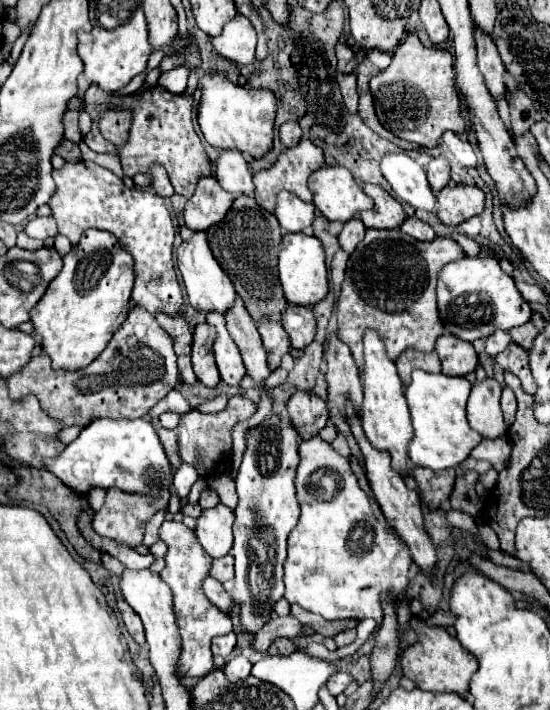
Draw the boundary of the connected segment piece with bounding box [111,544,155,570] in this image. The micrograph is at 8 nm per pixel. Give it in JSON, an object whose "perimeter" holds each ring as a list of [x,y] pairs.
{"perimeter":[[[117,544],[117,554],[111,554],[111,556],[117,558],[121,564],[125,564],[125,568],[131,568],[131,570],[149,568],[151,562],[155,560],[153,554],[141,556],[141,554],[137,554],[133,548],[125,548],[125,546],[121,546],[121,544]]]}

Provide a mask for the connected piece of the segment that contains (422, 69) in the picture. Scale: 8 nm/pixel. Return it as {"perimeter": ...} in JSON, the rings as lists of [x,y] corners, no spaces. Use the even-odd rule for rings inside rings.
{"perimeter":[[[415,34],[401,40],[393,52],[389,68],[371,80],[375,112],[381,124],[401,140],[433,148],[445,130],[465,132],[459,112],[459,94],[455,88],[453,56],[443,48],[425,48]]]}

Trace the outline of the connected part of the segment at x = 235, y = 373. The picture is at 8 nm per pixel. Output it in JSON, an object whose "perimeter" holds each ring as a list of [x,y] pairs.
{"perimeter":[[[209,312],[207,324],[213,326],[217,332],[213,352],[215,352],[215,362],[217,362],[221,380],[229,386],[237,386],[245,374],[245,366],[243,366],[241,352],[239,352],[237,344],[233,342],[233,338],[229,336],[229,332],[225,328],[225,318],[217,316],[217,312]]]}

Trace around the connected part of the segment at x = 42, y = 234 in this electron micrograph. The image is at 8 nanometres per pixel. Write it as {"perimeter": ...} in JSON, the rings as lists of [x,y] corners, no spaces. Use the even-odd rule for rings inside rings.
{"perimeter":[[[35,216],[29,220],[29,224],[25,226],[25,232],[31,238],[39,238],[45,240],[49,236],[57,236],[57,222],[53,216]]]}

